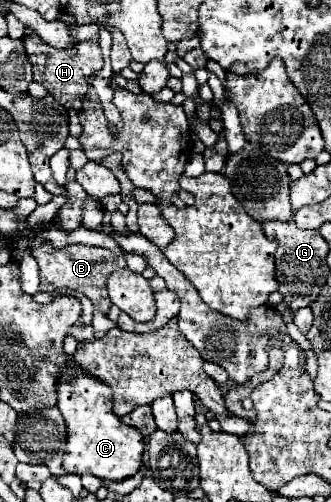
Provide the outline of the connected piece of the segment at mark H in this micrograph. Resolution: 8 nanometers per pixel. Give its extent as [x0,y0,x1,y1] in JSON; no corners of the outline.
[26,35,102,111]

